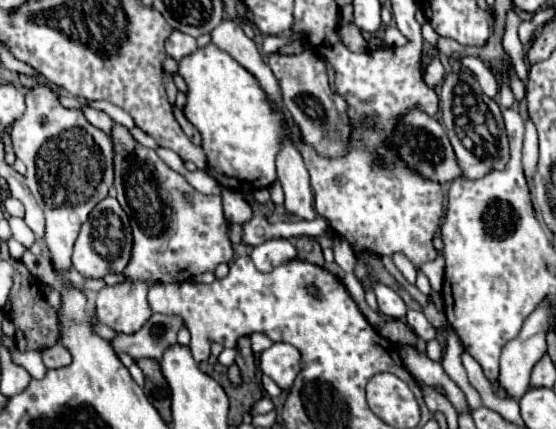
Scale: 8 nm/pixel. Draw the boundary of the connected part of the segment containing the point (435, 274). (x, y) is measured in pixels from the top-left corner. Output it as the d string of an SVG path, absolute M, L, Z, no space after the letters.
M435 237L435 247L437 247L438 252L437 259L433 263L422 265L420 271L429 277L433 293L439 293L439 291L442 291L445 267L445 257L443 257L443 247L445 245L443 245L443 239L441 237Z

